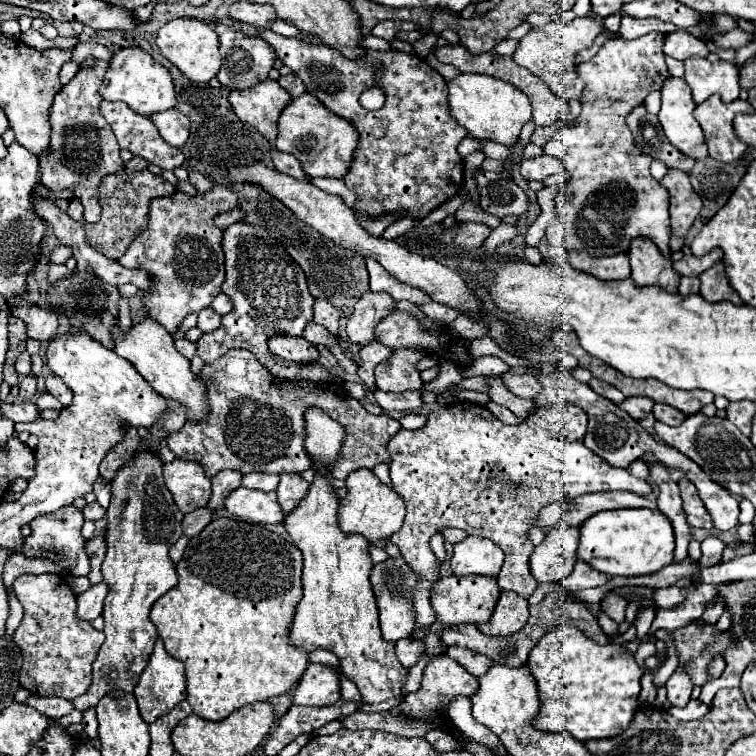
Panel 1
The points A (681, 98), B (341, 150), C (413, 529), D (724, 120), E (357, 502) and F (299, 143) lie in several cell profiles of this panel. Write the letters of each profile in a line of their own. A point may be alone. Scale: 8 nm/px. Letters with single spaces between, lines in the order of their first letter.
A
B F
C
D
E

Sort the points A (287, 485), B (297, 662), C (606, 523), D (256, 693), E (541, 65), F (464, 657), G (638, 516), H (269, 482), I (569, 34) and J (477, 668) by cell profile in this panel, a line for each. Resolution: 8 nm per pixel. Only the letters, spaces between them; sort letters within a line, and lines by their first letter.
A
B D
C G
E I
F J
H

